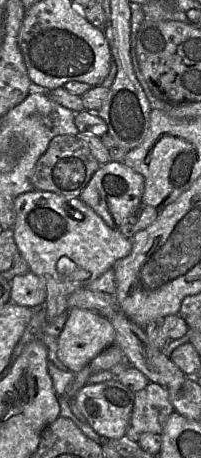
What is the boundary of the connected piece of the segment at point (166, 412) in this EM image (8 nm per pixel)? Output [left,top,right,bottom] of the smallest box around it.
[126,380,175,442]

